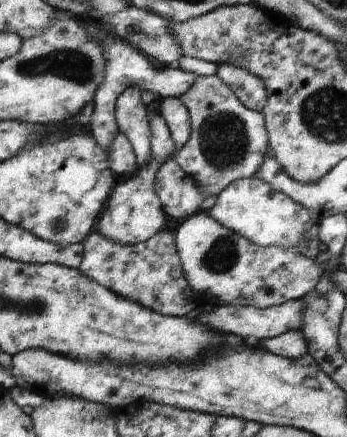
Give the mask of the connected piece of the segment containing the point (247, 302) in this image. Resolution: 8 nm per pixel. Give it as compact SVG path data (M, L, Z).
M207 211L195 212L179 221L174 243L185 282L201 299L214 296L223 305L264 309L289 299L300 299L314 290L323 272L322 265L293 249L260 247L235 231L221 226Z

